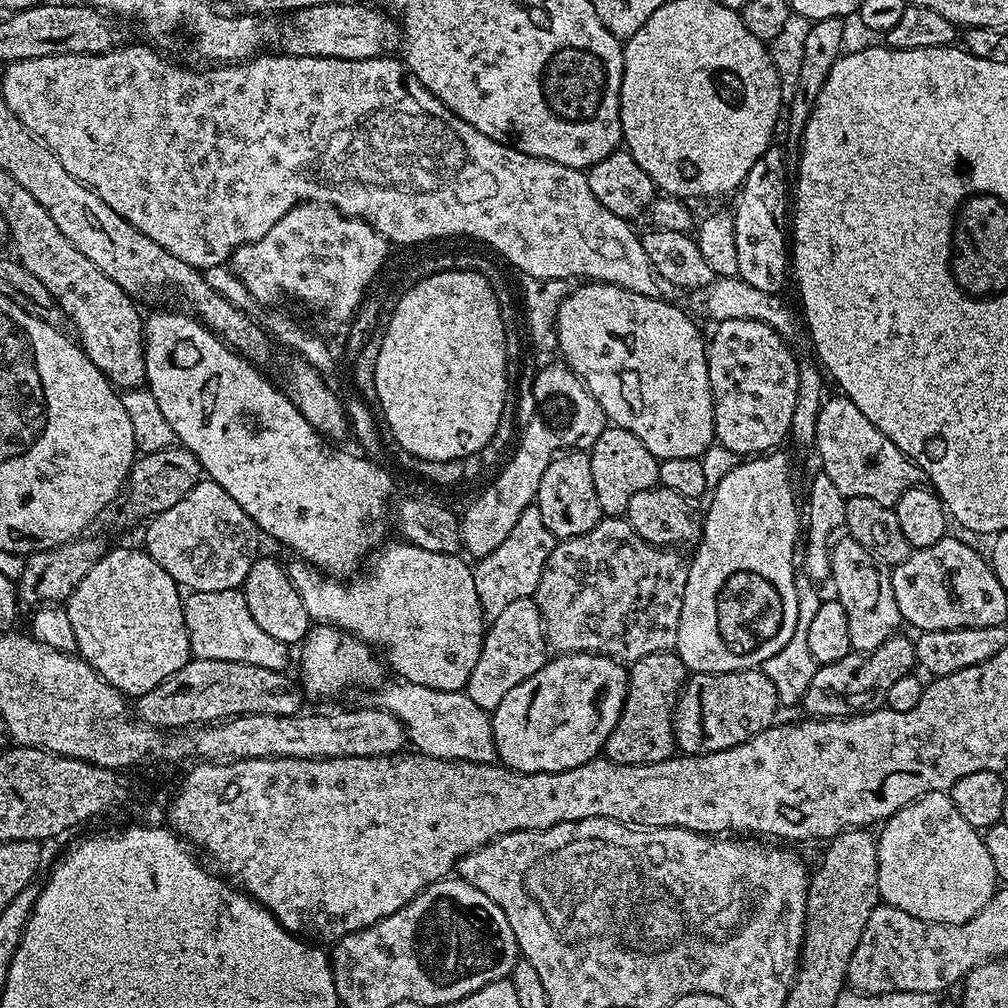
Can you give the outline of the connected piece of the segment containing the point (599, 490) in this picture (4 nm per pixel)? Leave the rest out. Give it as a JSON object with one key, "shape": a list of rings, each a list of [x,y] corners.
{"shape":[[[615,426],[605,427],[604,433],[592,443],[590,474],[594,474],[594,490],[598,494],[600,511],[605,517],[620,518],[627,513],[630,498],[647,488],[657,487],[660,461],[630,430]]]}

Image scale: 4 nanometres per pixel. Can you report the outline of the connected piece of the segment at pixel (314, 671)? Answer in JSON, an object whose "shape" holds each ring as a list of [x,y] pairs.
{"shape":[[[316,626],[302,641],[299,683],[308,696],[340,696],[355,684],[372,684],[380,676],[380,664],[372,657],[373,649],[355,635],[335,626]]]}

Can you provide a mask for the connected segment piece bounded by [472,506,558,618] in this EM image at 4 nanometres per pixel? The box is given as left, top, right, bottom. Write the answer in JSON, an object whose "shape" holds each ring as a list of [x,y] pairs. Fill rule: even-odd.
{"shape":[[[530,506],[522,514],[522,518],[514,522],[514,530],[506,534],[506,542],[502,542],[496,550],[475,561],[472,568],[474,590],[478,590],[485,617],[491,618],[502,614],[502,610],[506,610],[510,602],[535,597],[542,570],[550,554],[556,549],[557,543],[557,536],[546,530],[546,522],[542,522],[539,510],[535,506]]]}

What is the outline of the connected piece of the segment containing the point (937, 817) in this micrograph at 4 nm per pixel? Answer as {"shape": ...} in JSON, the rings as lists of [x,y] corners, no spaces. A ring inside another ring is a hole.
{"shape":[[[943,792],[926,794],[883,821],[880,830],[878,884],[881,901],[887,907],[906,910],[906,914],[929,924],[961,924],[974,918],[992,901],[998,887],[994,862],[990,862],[983,835],[958,814],[958,806],[954,806],[951,795]]]}

